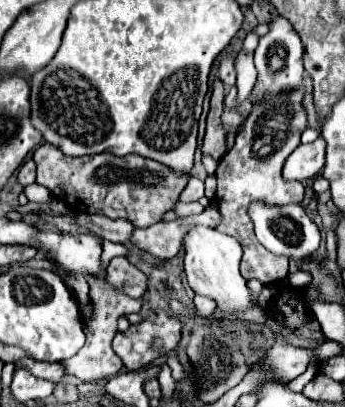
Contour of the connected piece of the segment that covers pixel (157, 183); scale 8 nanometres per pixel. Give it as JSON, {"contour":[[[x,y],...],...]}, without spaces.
{"contour":[[[41,144],[33,152],[37,164],[37,184],[51,190],[53,198],[65,202],[73,212],[103,214],[107,218],[125,218],[133,222],[135,228],[147,228],[173,208],[179,194],[183,192],[189,176],[169,170],[169,166],[143,156],[113,156],[111,152],[101,152],[95,156],[65,156],[53,144]]]}

